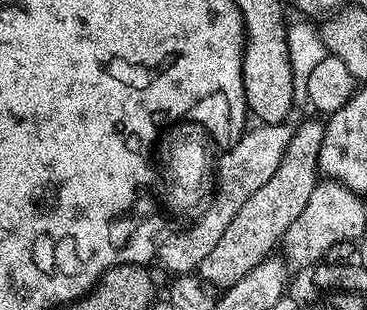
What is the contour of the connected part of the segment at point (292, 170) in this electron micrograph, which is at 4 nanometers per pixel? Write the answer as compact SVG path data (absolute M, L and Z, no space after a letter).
M307 120L297 124L291 142L284 151L283 161L279 164L270 181L260 190L255 190L246 205L235 214L231 225L227 226L219 238L218 245L207 254L200 263L198 277L210 287L217 290L230 288L239 282L244 274L263 261L282 243L291 223L299 216L300 211L307 206L311 192L319 183L318 158L320 147L325 137L325 127L322 121Z

